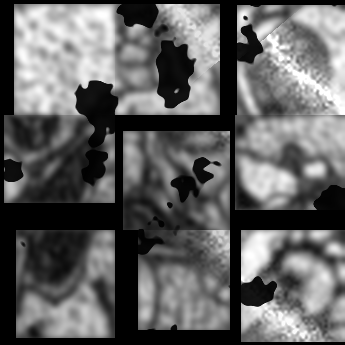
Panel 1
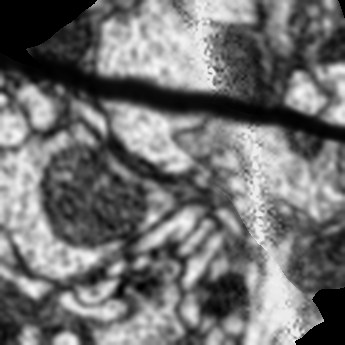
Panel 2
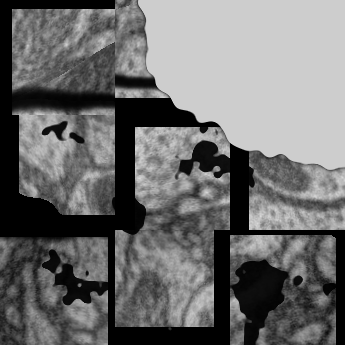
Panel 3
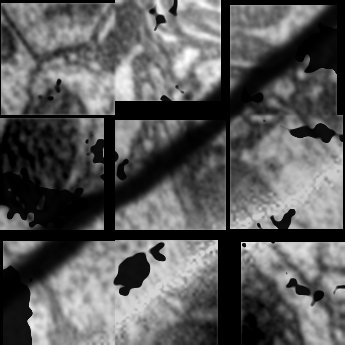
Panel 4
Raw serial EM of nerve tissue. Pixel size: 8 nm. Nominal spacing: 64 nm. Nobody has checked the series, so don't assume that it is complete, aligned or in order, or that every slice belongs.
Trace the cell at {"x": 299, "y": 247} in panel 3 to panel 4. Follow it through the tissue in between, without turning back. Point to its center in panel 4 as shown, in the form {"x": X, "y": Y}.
{"x": 162, "y": 37}

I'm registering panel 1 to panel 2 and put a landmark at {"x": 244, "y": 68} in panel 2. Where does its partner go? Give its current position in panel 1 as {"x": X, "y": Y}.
{"x": 49, "y": 245}

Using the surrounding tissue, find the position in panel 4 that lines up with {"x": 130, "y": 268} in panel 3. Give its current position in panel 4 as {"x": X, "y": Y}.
{"x": 36, "y": 90}

